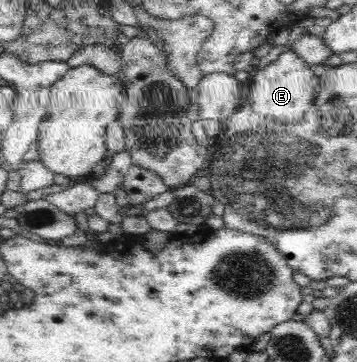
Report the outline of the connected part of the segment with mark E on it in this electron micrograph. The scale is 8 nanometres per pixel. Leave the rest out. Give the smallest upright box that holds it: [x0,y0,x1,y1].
[246,48,315,123]

